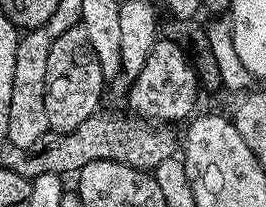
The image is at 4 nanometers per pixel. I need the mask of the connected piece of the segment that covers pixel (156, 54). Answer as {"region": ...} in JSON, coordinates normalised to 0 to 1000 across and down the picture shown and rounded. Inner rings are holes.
{"region":[[[620,188],[583,198],[571,246],[556,246],[556,285],[541,300],[526,362],[500,372],[485,411],[489,507],[504,522],[492,531],[515,560],[583,594],[695,589],[733,541],[729,502],[744,488],[744,449],[752,454],[744,372],[711,295],[677,227],[662,227],[662,208]]]}

